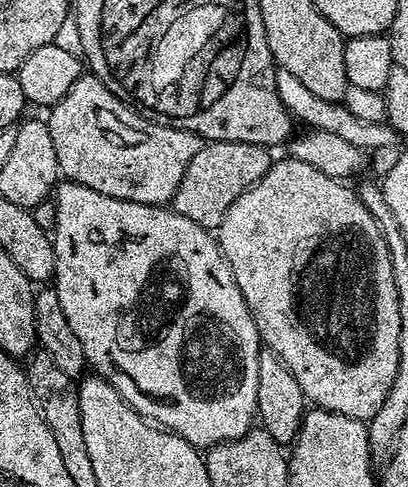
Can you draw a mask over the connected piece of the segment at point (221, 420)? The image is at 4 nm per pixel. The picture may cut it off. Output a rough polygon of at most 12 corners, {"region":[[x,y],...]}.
{"region":[[62,182],[53,279],[90,368],[198,449],[257,419],[216,238]]}

